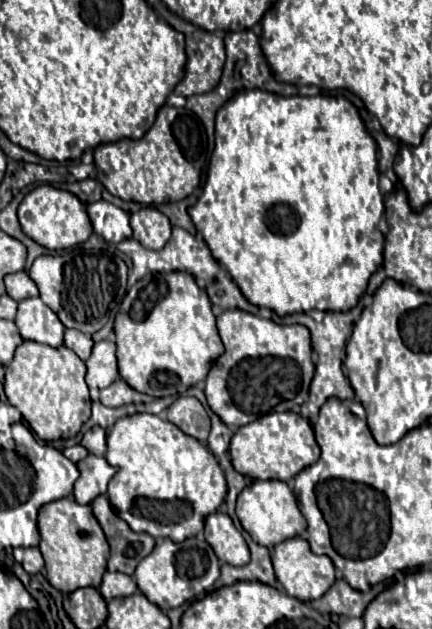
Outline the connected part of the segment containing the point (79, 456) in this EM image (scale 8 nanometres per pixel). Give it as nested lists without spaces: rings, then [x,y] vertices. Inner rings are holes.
[[[74,444],[70,448],[64,448],[64,456],[70,458],[72,462],[80,462],[80,460],[84,460],[88,456],[88,450],[82,444]]]

